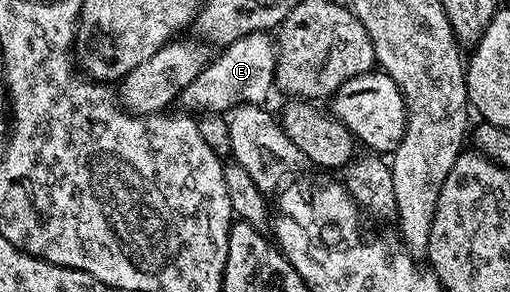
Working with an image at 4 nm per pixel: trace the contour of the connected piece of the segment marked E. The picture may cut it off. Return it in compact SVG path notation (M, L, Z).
M268 33L248 34L224 47L221 54L212 59L209 65L199 72L199 76L183 88L180 109L185 112L204 112L205 114L224 115L245 102L264 103L265 97L275 90L277 72L277 48Z

